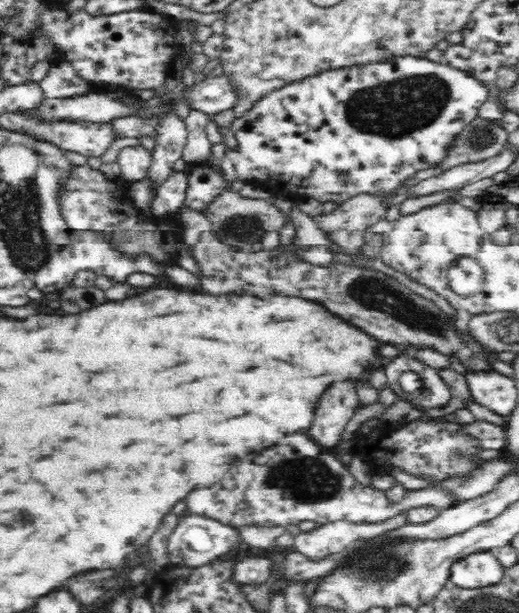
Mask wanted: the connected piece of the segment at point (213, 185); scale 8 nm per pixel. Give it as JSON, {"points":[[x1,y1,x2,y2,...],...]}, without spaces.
{"points":[[206,163,188,165,184,172,187,176,187,189,182,206,189,210,204,212,227,187,222,175]]}

